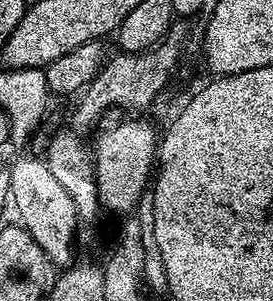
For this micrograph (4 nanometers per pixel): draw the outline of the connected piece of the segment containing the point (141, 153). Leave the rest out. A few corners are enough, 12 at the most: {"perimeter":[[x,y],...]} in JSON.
{"perimeter":[[138,118],[96,139],[105,212],[135,212],[158,159]]}

